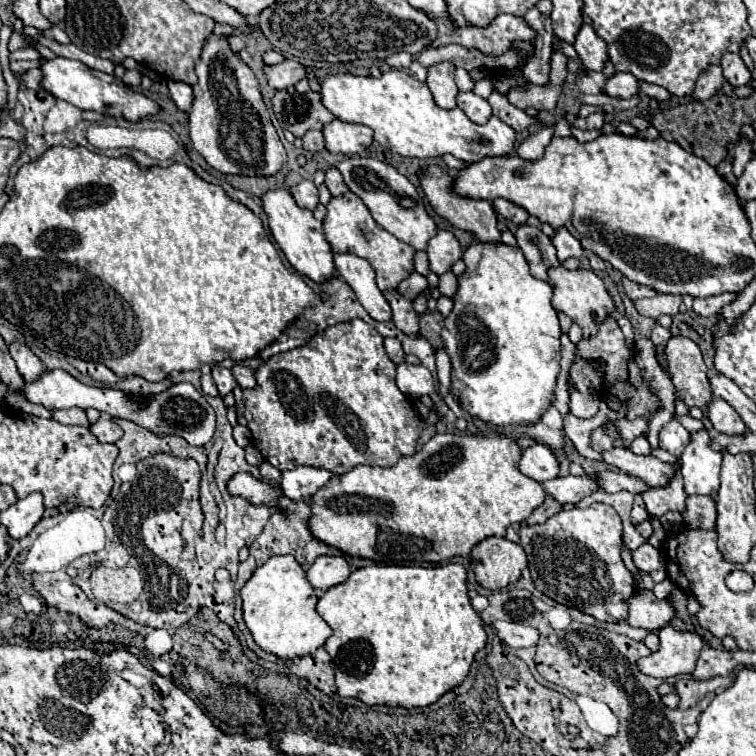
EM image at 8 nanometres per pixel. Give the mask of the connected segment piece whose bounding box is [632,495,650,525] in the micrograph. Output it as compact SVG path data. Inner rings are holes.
M638 495L636 497L636 501L634 501L634 509L632 509L632 523L636 525L636 523L640 523L640 521L644 521L648 519L648 511L646 511L646 505L644 505L644 501L642 501L642 497Z

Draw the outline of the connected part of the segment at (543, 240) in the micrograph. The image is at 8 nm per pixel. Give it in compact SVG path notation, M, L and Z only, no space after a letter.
M522 225L522 227L516 231L516 241L518 241L518 247L522 249L526 261L530 263L532 275L538 277L538 279L548 281L546 271L548 271L550 267L558 265L556 249L554 249L554 245L550 243L550 237L544 235L544 233L540 231L540 227Z

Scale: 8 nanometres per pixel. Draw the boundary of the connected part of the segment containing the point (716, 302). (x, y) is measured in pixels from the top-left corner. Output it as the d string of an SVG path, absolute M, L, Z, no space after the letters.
M722 293L722 295L714 295L714 297L706 297L706 299L694 299L692 309L694 309L698 315L712 317L712 315L716 315L726 303L730 303L734 297L736 297L736 293Z

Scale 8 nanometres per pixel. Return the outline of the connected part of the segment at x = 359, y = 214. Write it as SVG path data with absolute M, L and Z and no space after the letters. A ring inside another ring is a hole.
M348 191L344 195L332 197L330 203L326 205L326 209L328 209L328 213L324 217L324 235L326 235L328 243L338 253L354 253L354 255L366 259L376 271L376 283L382 293L396 289L398 283L410 275L410 271L414 269L412 267L414 249L410 245L406 245L404 241L400 241L398 237L394 237L392 233L388 233L386 229L382 229L372 219L370 211L366 209L366 205L362 203L362 199L358 195Z

